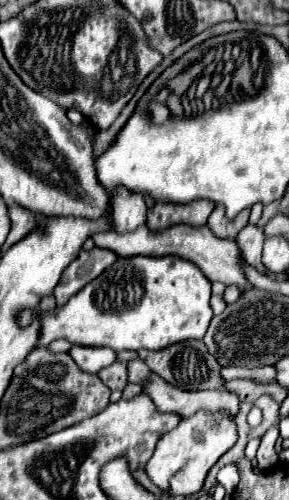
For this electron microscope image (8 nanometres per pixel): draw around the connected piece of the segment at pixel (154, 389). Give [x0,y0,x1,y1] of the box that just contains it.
[143,372,239,418]

